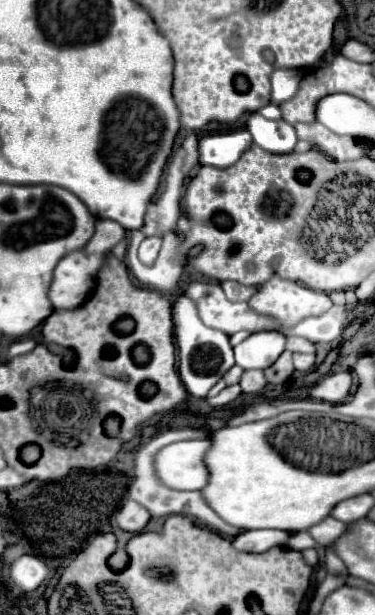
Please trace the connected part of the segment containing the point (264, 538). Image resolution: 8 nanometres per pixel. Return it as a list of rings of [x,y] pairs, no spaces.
[[[259,529],[259,531],[243,531],[233,539],[233,545],[239,551],[255,551],[263,553],[271,547],[285,545],[289,539],[287,531],[277,531],[277,529]]]

